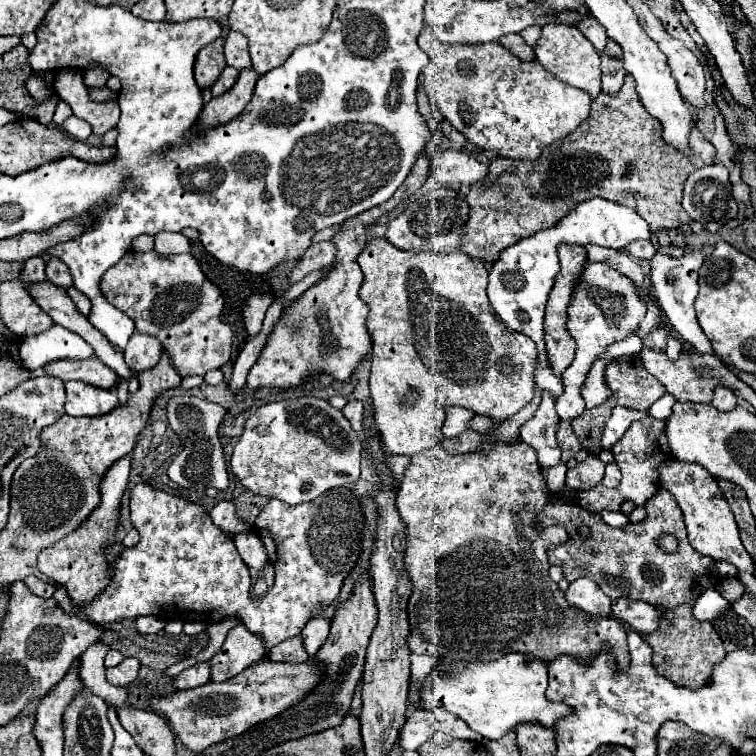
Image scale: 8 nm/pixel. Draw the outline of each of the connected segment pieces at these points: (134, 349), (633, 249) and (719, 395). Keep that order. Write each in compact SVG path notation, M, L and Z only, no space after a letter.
M133 333L125 347L125 363L133 373L143 373L155 367L161 359L161 343L151 335Z
M637 241L637 243L631 243L627 247L629 255L633 259L639 259L639 261L651 261L653 259L653 253L655 253L655 247L651 241Z
M715 387L713 393L715 395L713 395L711 405L717 407L719 411L729 411L729 409L733 409L737 405L737 397L735 397L735 393L731 389L727 389L727 387Z

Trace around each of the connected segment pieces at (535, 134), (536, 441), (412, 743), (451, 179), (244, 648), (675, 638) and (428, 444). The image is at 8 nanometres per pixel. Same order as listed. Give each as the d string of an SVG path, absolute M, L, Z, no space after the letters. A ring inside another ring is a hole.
M425 29L425 31L421 31L421 35L419 35L419 47L429 55L429 63L427 63L427 67L423 69L422 84L432 110L434 113L441 115L443 121L449 121L455 129L459 129L459 131L461 131L473 145L477 145L479 149L495 151L495 153L499 153L501 157L509 157L509 159L537 159L547 145L551 145L553 141L565 139L571 131L575 131L575 129L589 117L591 97L589 97L585 91L581 91L581 89L577 89L577 87L571 87L571 85L555 79L555 75L551 75L547 69L543 69L541 63L537 63L537 61L525 63L525 61L521 61L519 57L509 55L509 51L507 51L501 43L497 43L497 41L495 41L495 43L481 43L481 45L449 45L449 43L441 43L429 29Z
M541 391L541 405L535 411L535 417L521 427L521 439L537 451L541 467L553 467L561 459L561 449L557 447L555 439L559 417L553 401L555 397L551 391Z
M437 707L435 711L429 709L417 709L405 723L399 743L403 749L419 749L425 741L429 741L435 733L445 733L457 739L467 741L481 741L483 737L479 733L473 733L467 729L467 723L453 713L445 711L443 707Z
M445 151L431 165L433 177L443 187L471 187L489 173L487 165L463 151Z
M237 623L229 633L221 647L221 651L211 659L213 681L227 681L267 657L267 647L261 635L255 635Z
M685 603L681 607L675 607L673 611L659 611L659 631L653 635L645 635L643 639L653 649L653 665L659 675L675 683L677 687L687 689L701 689L709 683L711 671L717 663L725 659L725 647L717 631L711 623L701 623L691 613L693 603Z
M371 239L357 263L365 275L359 297L367 303L367 329L373 341L371 365L371 399L375 409L375 427L381 435L385 453L415 455L441 443L445 407L459 405L487 415L495 421L505 421L521 411L535 395L537 345L527 335L505 327L487 299L487 267L465 257L465 253L409 253L399 251L387 239ZM415 387L421 399L415 405L401 405L405 391Z

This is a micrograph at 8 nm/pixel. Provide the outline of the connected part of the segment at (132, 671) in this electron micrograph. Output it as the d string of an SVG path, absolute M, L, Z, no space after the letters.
M125 657L119 665L107 669L107 681L109 681L111 685L121 685L121 687L125 687L125 685L129 685L131 681L137 679L139 665L141 665L141 663L139 663L135 657Z

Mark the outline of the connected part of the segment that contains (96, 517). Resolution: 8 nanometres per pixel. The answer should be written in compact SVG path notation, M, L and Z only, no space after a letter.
M125 455L121 461L117 461L107 475L101 481L101 503L99 507L89 515L89 521L83 523L73 535L67 535L53 547L47 547L39 555L39 571L57 583L63 583L73 599L73 603L79 607L83 603L89 603L97 593L105 589L109 583L107 573L107 561L103 555L103 547L109 543L109 539L115 535L115 527L119 521L119 499L127 487L131 469L131 455Z

